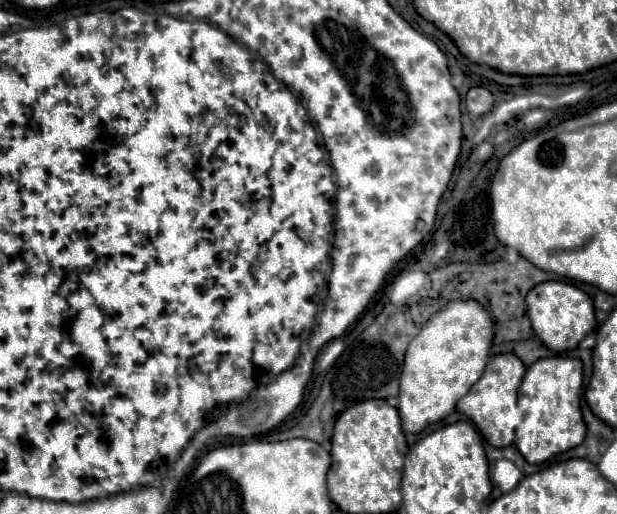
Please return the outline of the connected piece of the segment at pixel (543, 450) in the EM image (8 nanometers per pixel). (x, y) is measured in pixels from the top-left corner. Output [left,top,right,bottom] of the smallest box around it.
[515,357,585,463]

